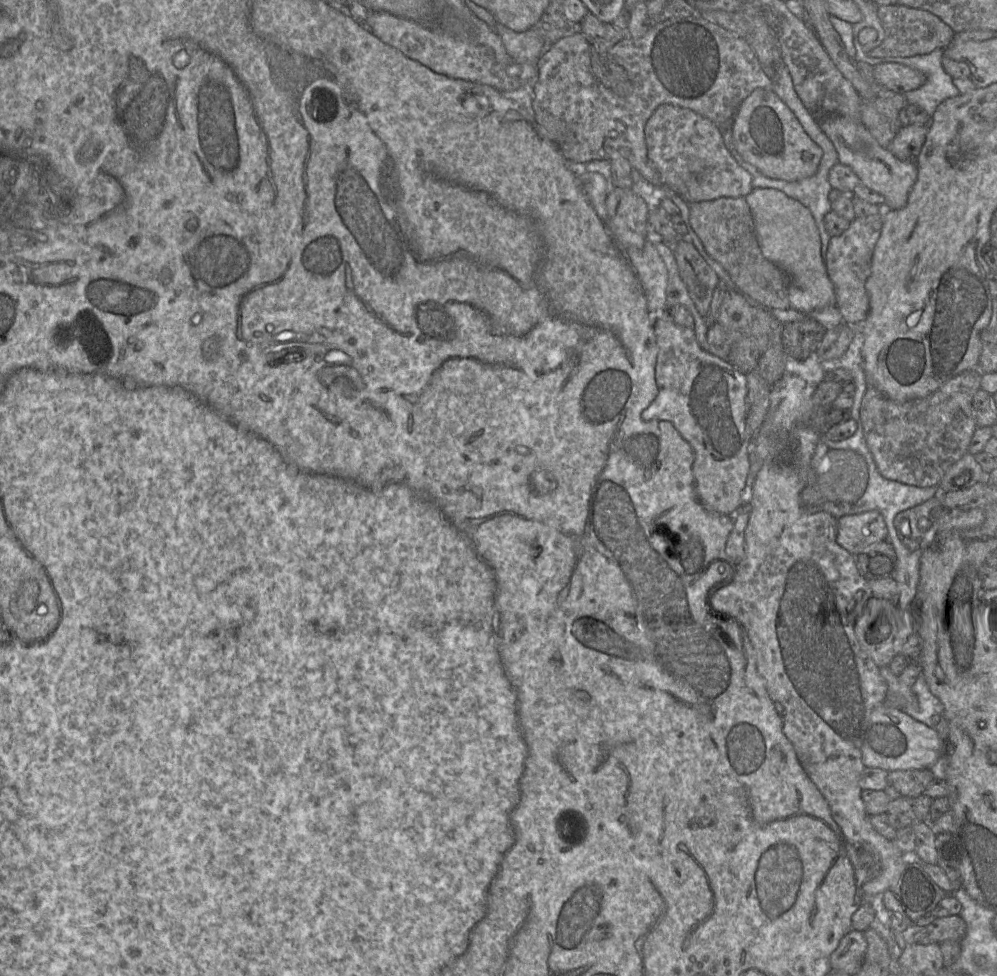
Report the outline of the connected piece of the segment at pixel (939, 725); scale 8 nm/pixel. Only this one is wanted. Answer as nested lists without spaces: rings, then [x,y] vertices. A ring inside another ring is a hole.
[[[889,666],[880,667],[880,673],[887,683],[888,692],[905,698],[905,705],[901,711],[937,730],[947,743],[949,727],[944,717],[944,706],[931,693],[924,674],[921,672],[912,685],[906,685],[891,672]]]

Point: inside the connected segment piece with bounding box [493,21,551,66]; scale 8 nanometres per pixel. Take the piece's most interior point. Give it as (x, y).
(526, 47)

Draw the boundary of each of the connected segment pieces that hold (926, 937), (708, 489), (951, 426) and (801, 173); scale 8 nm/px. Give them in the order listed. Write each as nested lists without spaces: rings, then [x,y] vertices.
[[[950,915],[935,918],[927,926],[921,927],[914,934],[914,942],[917,944],[940,944],[951,940],[960,942],[966,934],[966,923],[960,915]]]
[[[664,311],[654,319],[657,341],[655,380],[658,394],[642,413],[644,421],[661,419],[670,421],[694,451],[692,472],[696,494],[705,508],[722,515],[734,516],[742,506],[741,494],[746,487],[750,470],[750,444],[753,438],[746,427],[746,375],[731,364],[705,351],[699,345],[695,331],[681,327],[673,321],[670,312]]]
[[[970,369],[951,378],[936,391],[924,398],[897,402],[889,399],[872,386],[868,386],[860,407],[863,434],[879,473],[886,479],[920,488],[937,487],[947,469],[968,451],[977,425],[973,415],[972,401],[980,389],[981,376],[978,369]]]
[[[757,88],[740,104],[732,126],[733,144],[741,157],[763,175],[785,181],[797,181],[814,175],[823,150],[809,137],[801,123],[772,89]]]

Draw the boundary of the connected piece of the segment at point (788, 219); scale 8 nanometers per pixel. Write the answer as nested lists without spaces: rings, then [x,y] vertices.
[[[773,188],[753,189],[746,197],[763,256],[790,277],[788,298],[790,308],[804,314],[836,304],[831,282],[821,255],[821,240],[810,210],[798,200]]]

